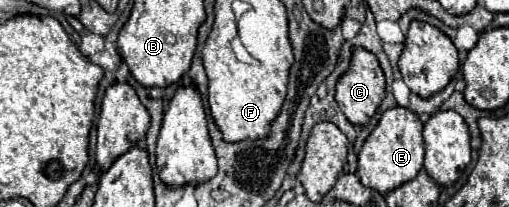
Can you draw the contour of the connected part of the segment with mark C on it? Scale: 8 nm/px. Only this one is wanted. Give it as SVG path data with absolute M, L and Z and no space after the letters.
M353 49L353 59L351 59L351 67L349 71L339 79L337 83L337 103L343 111L343 115L351 121L351 125L367 125L367 121L375 115L375 111L379 109L381 101L385 97L385 77L383 71L379 67L379 61L373 53L365 51L365 49Z

